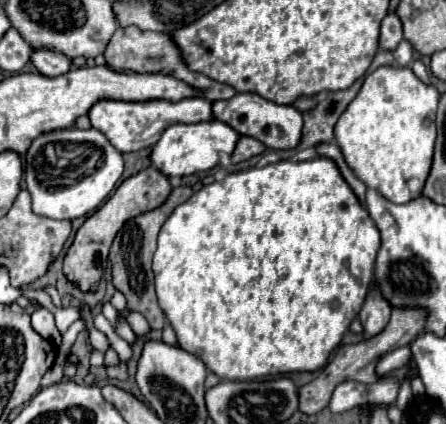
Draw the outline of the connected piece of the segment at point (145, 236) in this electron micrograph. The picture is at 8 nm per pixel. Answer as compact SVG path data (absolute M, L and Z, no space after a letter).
M179 186L171 192L171 196L167 198L167 202L151 212L145 212L141 216L137 216L135 220L129 220L121 232L117 232L115 240L113 240L113 246L111 246L111 252L109 252L109 260L113 264L111 268L111 274L113 274L113 286L125 294L127 298L127 308L119 312L121 318L127 318L131 312L141 312L149 326L151 328L157 328L161 330L163 324L165 324L165 314L163 310L159 308L157 304L157 296L155 296L155 286L153 286L153 270L151 270L151 258L153 258L153 252L157 248L157 234L163 226L163 222L171 216L171 212L175 210L175 206L183 204L189 196L191 196L191 188L187 186Z

